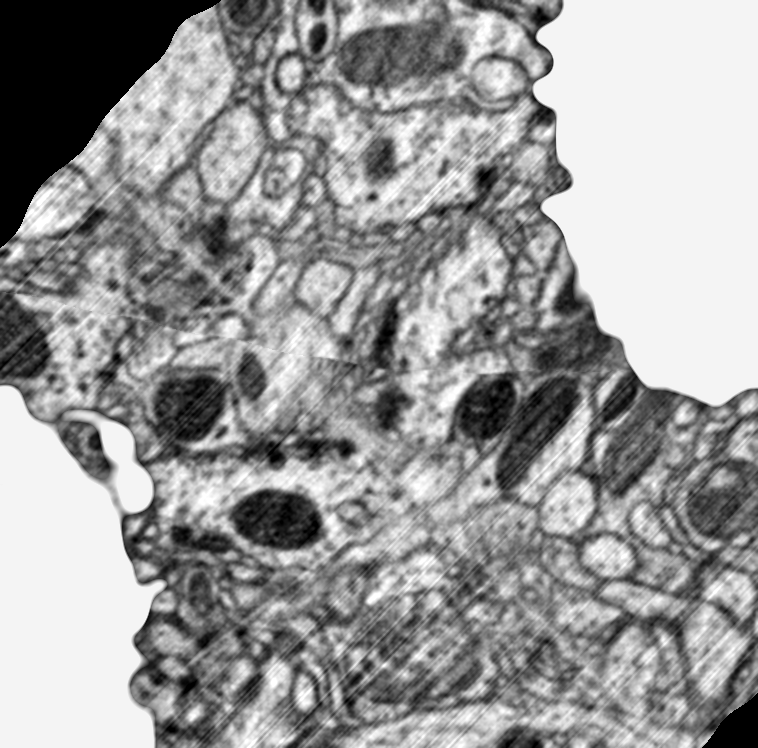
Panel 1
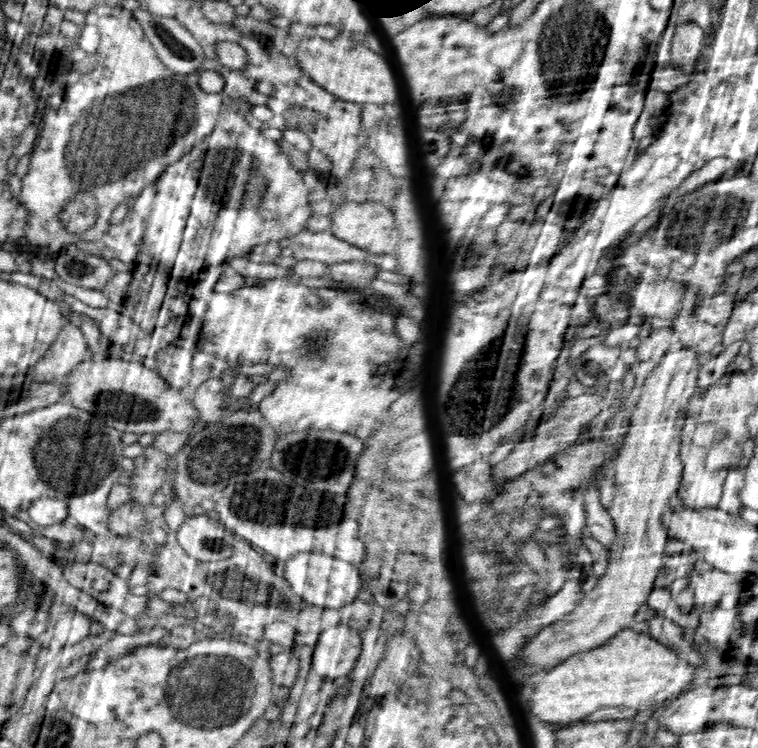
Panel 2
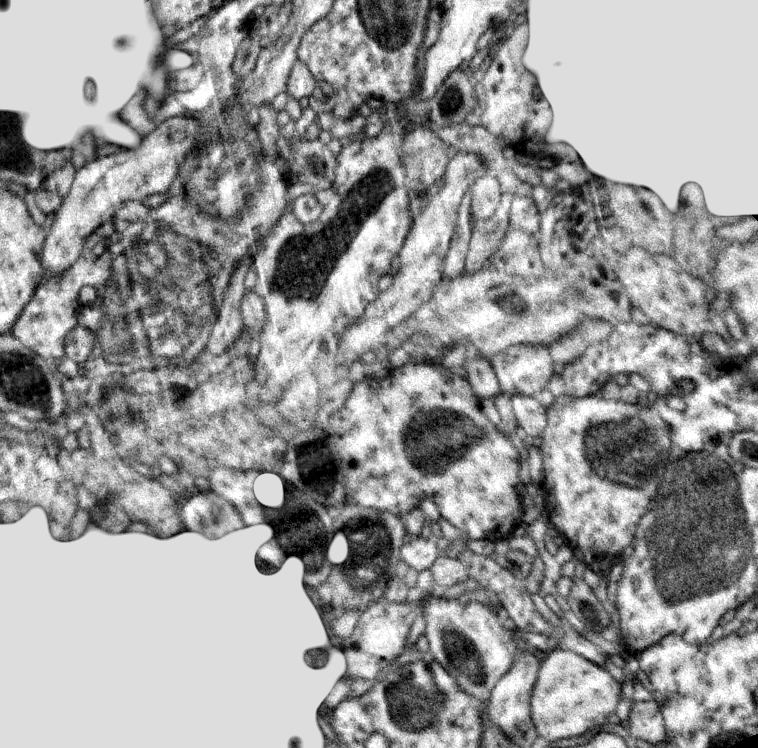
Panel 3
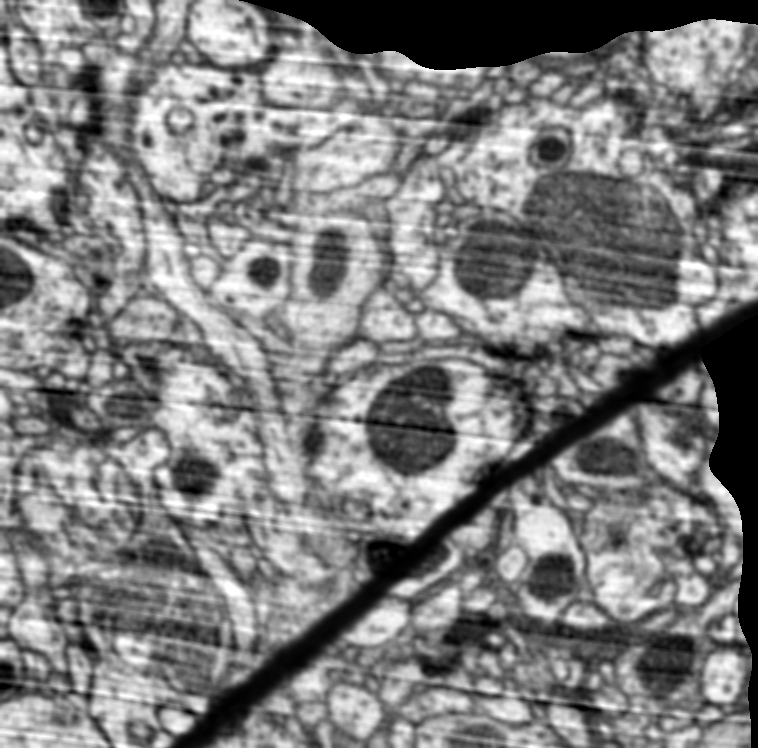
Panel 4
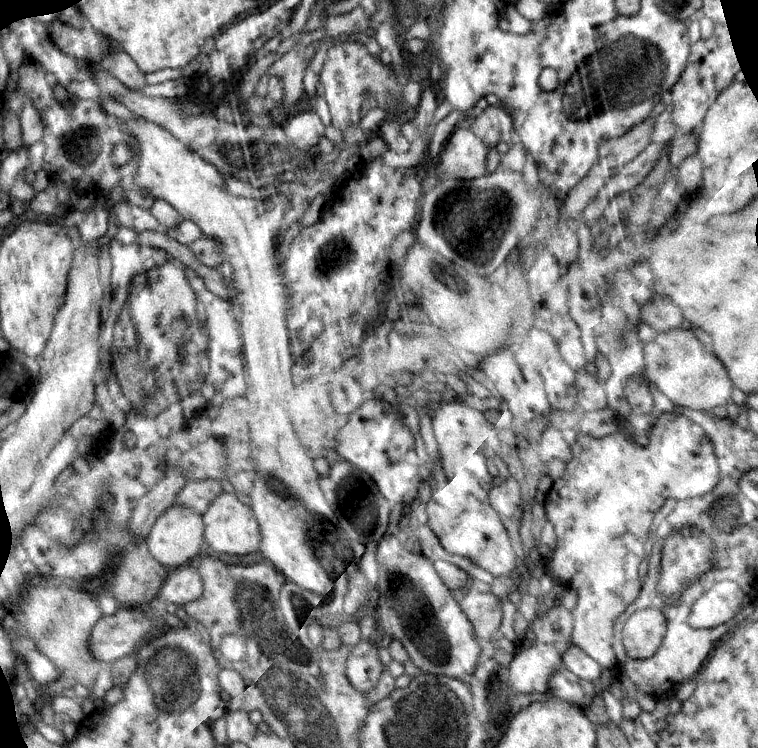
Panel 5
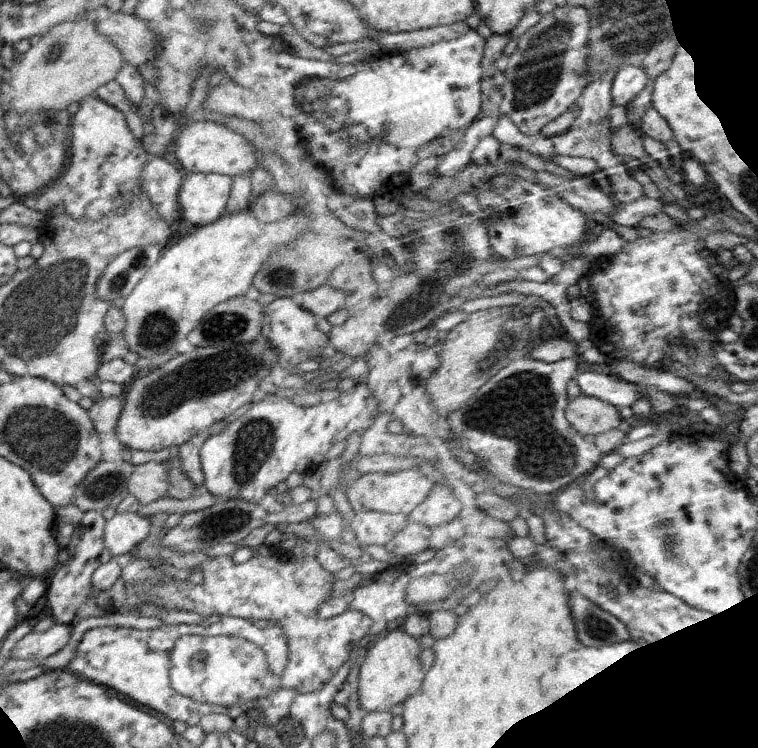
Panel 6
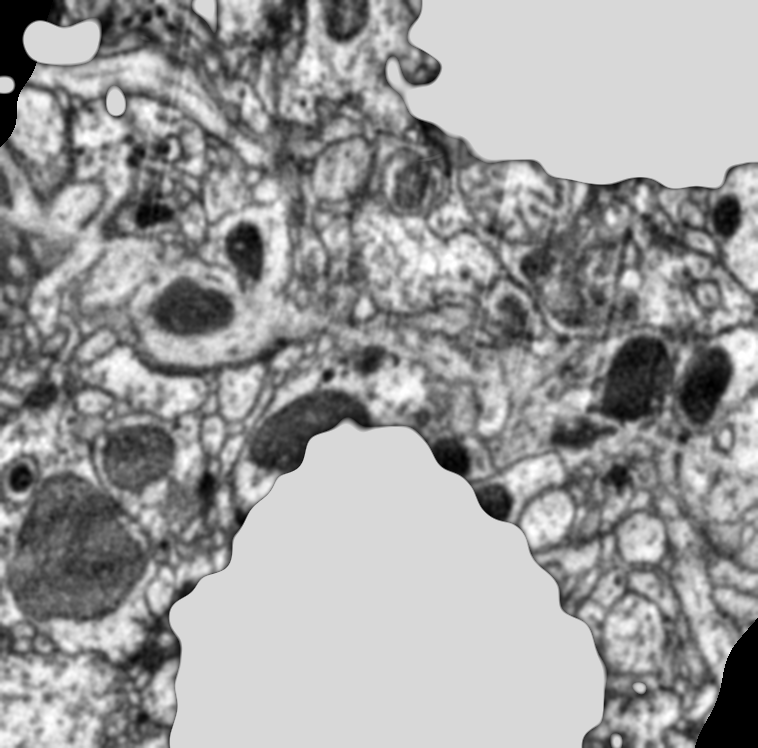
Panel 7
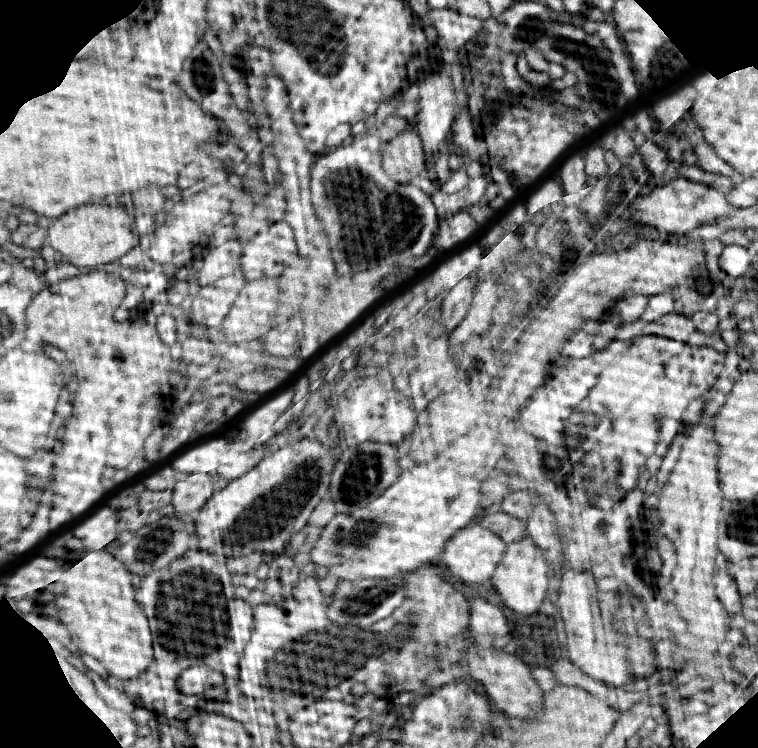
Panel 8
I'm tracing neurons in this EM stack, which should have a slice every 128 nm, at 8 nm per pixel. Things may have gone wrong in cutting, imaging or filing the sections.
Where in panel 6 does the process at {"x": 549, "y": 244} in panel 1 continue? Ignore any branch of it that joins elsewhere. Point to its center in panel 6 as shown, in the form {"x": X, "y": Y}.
{"x": 149, "y": 481}

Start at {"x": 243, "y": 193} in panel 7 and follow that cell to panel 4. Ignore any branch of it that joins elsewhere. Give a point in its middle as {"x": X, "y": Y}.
{"x": 225, "y": 238}

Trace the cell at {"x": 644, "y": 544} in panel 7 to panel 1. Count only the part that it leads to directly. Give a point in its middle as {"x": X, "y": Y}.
{"x": 608, "y": 557}

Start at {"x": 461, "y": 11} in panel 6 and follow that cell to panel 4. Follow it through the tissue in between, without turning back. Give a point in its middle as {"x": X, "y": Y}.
{"x": 29, "y": 734}

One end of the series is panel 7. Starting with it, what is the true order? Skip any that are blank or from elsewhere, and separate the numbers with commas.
7, 4, 3, 2, 1, 5, 8, 6

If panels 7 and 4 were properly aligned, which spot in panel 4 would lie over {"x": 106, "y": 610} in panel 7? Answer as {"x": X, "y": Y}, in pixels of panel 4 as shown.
{"x": 657, "y": 300}

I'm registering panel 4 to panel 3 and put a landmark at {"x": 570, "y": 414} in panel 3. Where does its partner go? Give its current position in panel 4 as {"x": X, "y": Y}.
{"x": 443, "y": 292}

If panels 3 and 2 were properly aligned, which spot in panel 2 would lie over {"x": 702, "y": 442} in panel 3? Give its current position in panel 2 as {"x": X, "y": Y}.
{"x": 209, "y": 98}

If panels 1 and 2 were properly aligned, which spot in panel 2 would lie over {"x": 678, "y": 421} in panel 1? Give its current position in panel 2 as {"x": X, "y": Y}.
{"x": 185, "y": 600}

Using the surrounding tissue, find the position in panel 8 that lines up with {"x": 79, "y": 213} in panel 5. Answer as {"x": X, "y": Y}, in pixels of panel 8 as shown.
{"x": 750, "y": 342}

